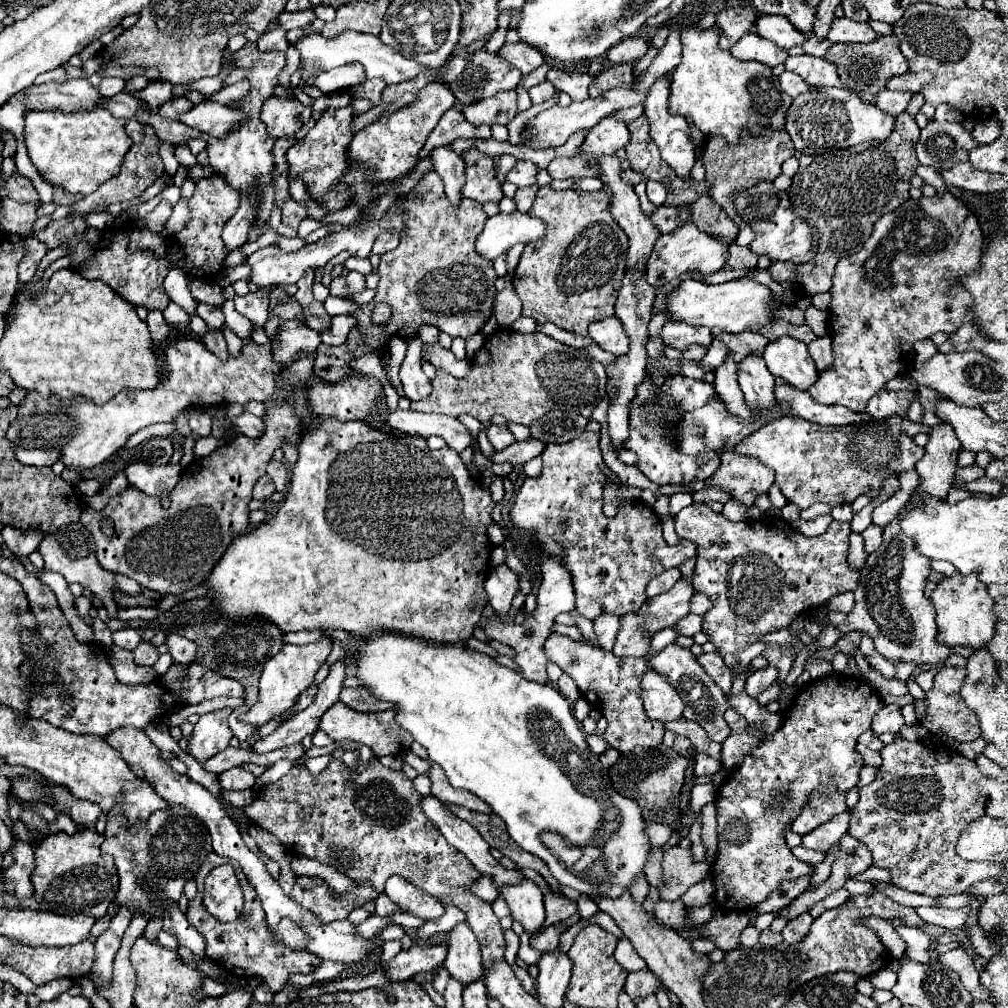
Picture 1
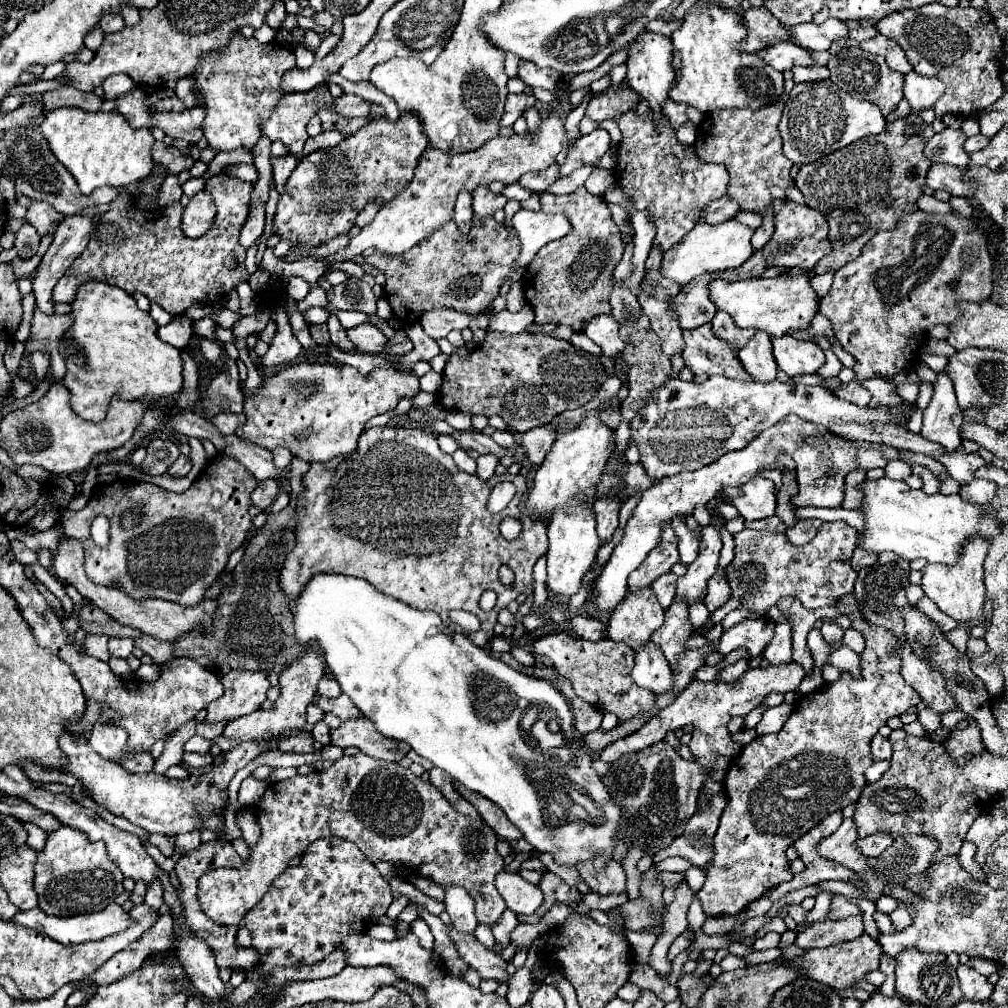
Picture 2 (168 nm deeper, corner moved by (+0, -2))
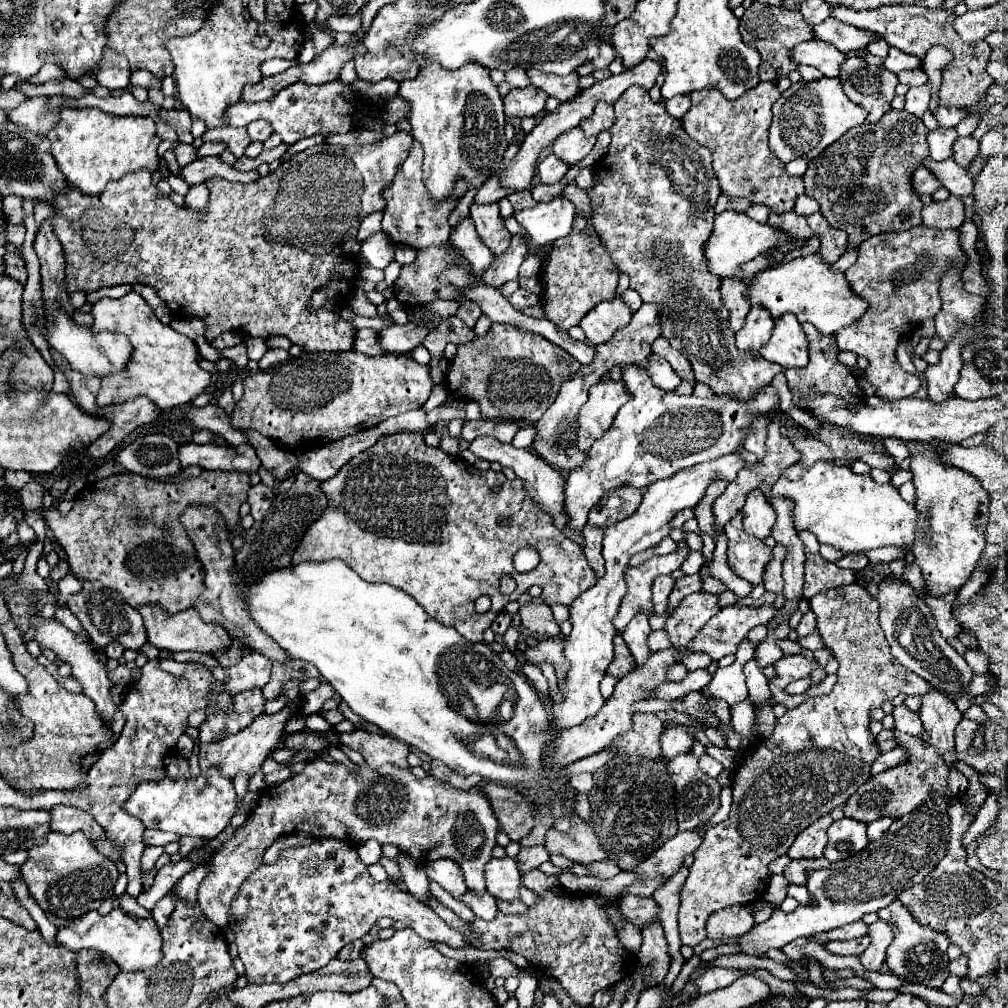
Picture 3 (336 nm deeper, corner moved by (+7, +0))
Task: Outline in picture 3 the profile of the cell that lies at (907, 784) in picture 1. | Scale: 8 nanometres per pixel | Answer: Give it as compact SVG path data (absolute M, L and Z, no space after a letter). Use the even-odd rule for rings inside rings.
M898 729L894 731L894 735L898 739L898 745L906 747L906 751L910 755L910 761L906 765L898 765L890 771L884 771L876 777L870 777L842 807L846 817L862 821L862 823L870 823L874 819L880 819L882 815L898 819L900 815L912 813L920 803L924 803L924 799L930 795L930 791L946 793L948 803L952 801L950 791L946 791L946 787L948 787L948 783L946 783L948 767L946 767L944 759L930 745L922 743L918 737L910 737L906 733L900 733Z

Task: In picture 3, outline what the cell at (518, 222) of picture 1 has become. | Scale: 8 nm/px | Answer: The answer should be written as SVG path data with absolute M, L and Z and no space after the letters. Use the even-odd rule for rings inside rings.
M556 197L548 203L536 203L532 209L518 211L514 217L526 229L530 241L542 249L546 243L566 237L572 231L574 205L566 197Z

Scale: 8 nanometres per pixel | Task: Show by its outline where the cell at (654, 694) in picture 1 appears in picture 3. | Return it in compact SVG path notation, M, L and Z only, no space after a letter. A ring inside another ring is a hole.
M638 613L638 617L634 617L634 621L630 621L630 625L626 625L626 629L622 631L622 639L626 641L632 657L636 659L636 665L642 665L650 655L646 645L650 633L652 631L648 625L648 613Z

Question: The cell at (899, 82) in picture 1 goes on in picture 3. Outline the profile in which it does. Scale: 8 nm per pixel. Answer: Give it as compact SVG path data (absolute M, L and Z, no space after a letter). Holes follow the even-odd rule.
M930 83L920 87L910 87L910 91L906 93L904 109L916 117L922 117L928 111L928 103L930 103Z

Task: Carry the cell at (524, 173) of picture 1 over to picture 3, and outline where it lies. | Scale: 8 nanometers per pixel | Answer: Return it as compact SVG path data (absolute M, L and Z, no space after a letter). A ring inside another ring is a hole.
M548 155L540 165L538 165L538 177L542 183L556 183L560 181L566 173L568 173L568 165L564 161L560 161L558 157L554 155Z

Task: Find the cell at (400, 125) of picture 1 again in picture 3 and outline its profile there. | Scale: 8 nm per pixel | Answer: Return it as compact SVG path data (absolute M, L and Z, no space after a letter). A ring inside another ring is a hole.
M398 131L392 137L384 137L378 143L372 145L354 145L354 147L344 147L344 145L314 145L302 153L292 155L288 161L280 163L280 167L274 173L268 173L266 177L262 177L256 183L232 183L220 177L212 177L206 181L208 189L210 189L210 201L204 213L198 213L194 209L188 209L185 206L176 206L169 197L160 197L158 188L152 183L152 173L148 171L136 171L132 175L122 177L120 181L112 181L108 183L106 191L102 195L90 197L86 193L82 193L80 189L74 187L66 187L62 191L58 191L54 195L54 201L50 201L48 205L54 209L54 215L48 217L50 227L54 229L56 237L60 239L64 253L66 253L66 283L68 283L68 293L74 291L96 291L100 287L114 287L114 285L132 285L132 283L142 283L142 285L150 285L156 289L158 297L162 301L166 301L166 305L174 311L174 313L184 313L188 317L200 317L206 323L206 341L212 343L214 337L222 335L224 331L244 331L250 337L270 337L270 335L284 335L288 337L294 345L302 347L304 351L352 351L354 345L354 331L356 327L342 319L336 313L336 307L340 303L346 303L344 299L344 291L342 289L354 289L354 285L358 280L358 264L354 260L346 260L344 251L332 251L332 249L342 249L346 241L350 241L352 237L356 237L360 221L376 211L384 211L386 203L382 197L382 191L386 187L390 187L390 181L394 179L394 173L398 171L398 167L402 165L402 161L408 157L412 145L412 135ZM314 291L324 291L328 301L324 307L310 311L310 297Z

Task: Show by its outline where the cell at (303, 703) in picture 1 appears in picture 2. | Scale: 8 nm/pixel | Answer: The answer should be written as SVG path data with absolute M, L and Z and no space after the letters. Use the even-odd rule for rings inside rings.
M341 693L337 699L317 697L313 703L315 703L315 705L319 705L323 711L331 711L331 713L333 713L333 715L337 715L341 721L345 721L347 717L353 717L353 715L345 715L345 707L353 707L353 705L347 705L347 703L345 703L347 699L349 699L349 697Z

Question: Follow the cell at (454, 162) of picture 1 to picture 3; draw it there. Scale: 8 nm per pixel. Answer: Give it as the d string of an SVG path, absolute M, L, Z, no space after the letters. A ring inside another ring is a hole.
M466 217L450 235L450 241L454 247L458 247L462 251L462 255L470 261L472 273L474 275L482 275L486 271L488 265L492 265L494 255L490 253L490 249L486 249L484 241L478 237L476 229L474 229L474 221L470 217Z

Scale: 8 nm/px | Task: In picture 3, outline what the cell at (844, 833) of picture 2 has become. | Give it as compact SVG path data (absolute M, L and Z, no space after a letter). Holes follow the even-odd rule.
M840 819L834 821L828 829L828 845L824 849L824 857L828 861L840 861L844 857L854 855L856 851L864 849L868 845L868 835L866 835L866 823L854 821L854 819ZM840 841L848 841L850 843L850 851L838 851L838 843Z

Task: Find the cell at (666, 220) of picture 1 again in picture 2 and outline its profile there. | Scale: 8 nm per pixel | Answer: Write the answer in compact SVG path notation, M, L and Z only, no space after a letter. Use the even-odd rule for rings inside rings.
M721 197L721 199L705 205L705 215L701 215L701 219L697 219L697 223L723 223L723 221L731 219L737 211L739 211L739 207L735 201L731 201L729 197Z

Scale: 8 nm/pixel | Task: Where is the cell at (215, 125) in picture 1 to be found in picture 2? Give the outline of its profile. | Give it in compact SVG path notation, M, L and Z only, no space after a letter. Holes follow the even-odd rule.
M201 105L185 109L181 113L153 113L155 127L163 129L173 139L183 139L187 143L197 143L201 139L201 121L205 109Z

